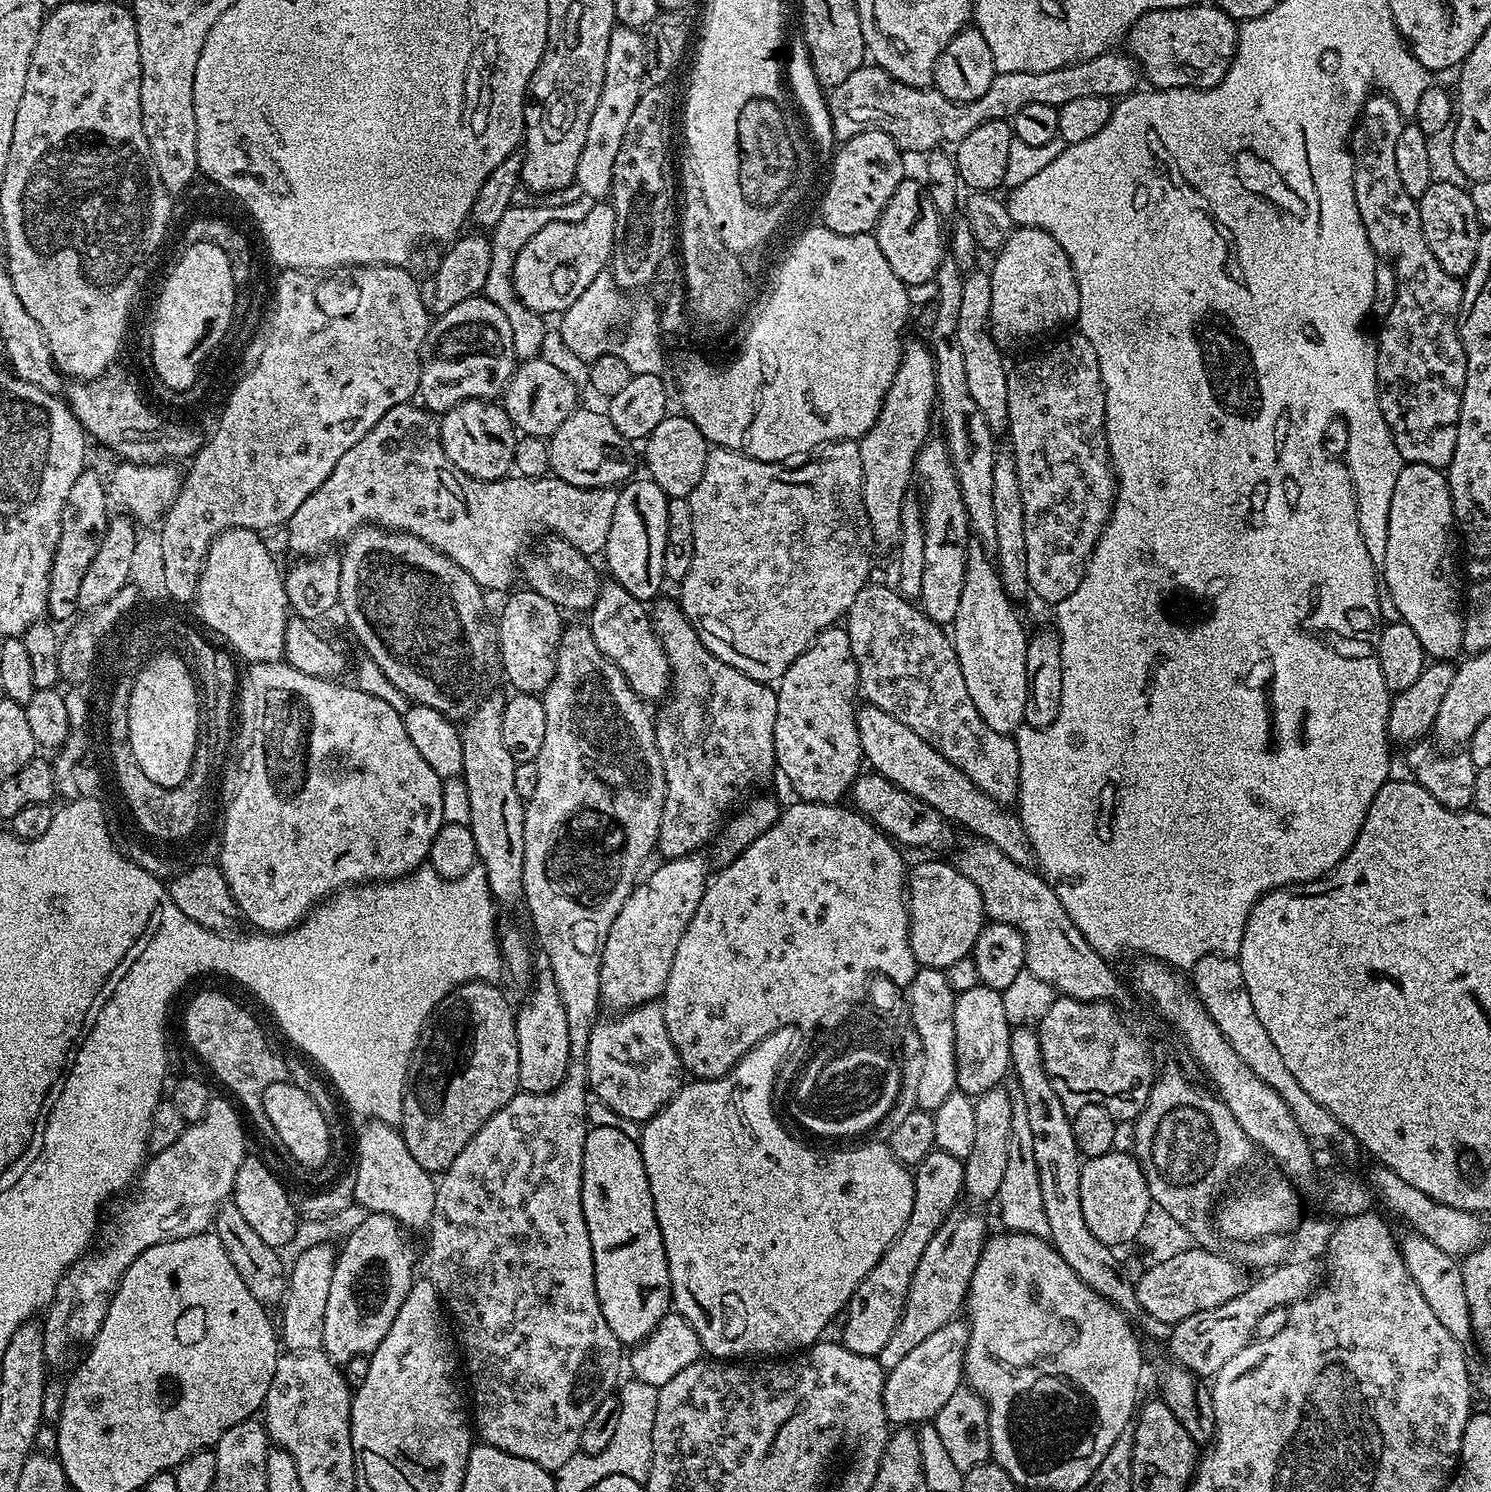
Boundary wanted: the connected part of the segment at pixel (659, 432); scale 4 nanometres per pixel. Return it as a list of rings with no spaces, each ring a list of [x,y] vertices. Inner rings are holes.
[[[669,414],[643,441],[644,464],[648,467],[647,475],[668,497],[683,496],[685,498],[698,486],[698,478],[702,478],[702,470],[706,470],[706,458],[710,445],[694,426],[694,422],[683,414]]]

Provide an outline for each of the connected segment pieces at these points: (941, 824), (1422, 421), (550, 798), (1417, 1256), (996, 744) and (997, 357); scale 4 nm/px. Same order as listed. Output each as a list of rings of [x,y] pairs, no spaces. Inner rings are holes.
[[[868,770],[857,776],[850,789],[850,800],[853,800],[851,803],[855,811],[871,820],[885,836],[905,849],[929,848],[932,851],[929,853],[940,854],[943,848],[948,848],[952,844],[953,825],[945,820],[942,814],[938,814],[938,810],[906,794],[906,790],[894,786],[894,782],[874,771]]]
[[[1372,94],[1363,101],[1350,137],[1354,202],[1358,202],[1358,214],[1362,218],[1362,226],[1366,226],[1366,238],[1370,238],[1370,246],[1377,257],[1391,261],[1397,278],[1394,308],[1382,321],[1381,328],[1384,329],[1380,332],[1380,341],[1374,344],[1376,394],[1381,402],[1382,415],[1386,418],[1394,445],[1404,462],[1444,470],[1454,458],[1460,407],[1466,386],[1466,354],[1464,343],[1460,341],[1460,307],[1464,301],[1464,285],[1457,277],[1446,274],[1438,258],[1430,254],[1430,242],[1426,242],[1426,234],[1422,234],[1420,225],[1419,203],[1406,194],[1402,181],[1398,179],[1396,146],[1405,123],[1405,116],[1389,96]]]
[[[580,622],[580,624],[572,624],[572,625],[570,625],[570,626],[569,626],[569,628],[568,628],[568,625],[567,625],[567,627],[565,627],[565,628],[564,628],[564,629],[563,629],[563,631],[561,631],[561,633],[560,633],[560,645],[559,645],[559,646],[558,646],[558,650],[557,650],[557,651],[556,651],[556,669],[555,669],[555,670],[554,670],[554,678],[553,678],[553,679],[552,679],[552,680],[551,680],[551,682],[550,682],[550,683],[549,683],[549,684],[548,684],[548,687],[547,687],[547,688],[545,688],[545,689],[544,689],[544,691],[543,691],[543,693],[542,693],[542,699],[543,699],[543,701],[544,701],[544,709],[545,709],[545,710],[546,710],[546,739],[545,739],[545,740],[543,740],[543,741],[542,741],[542,750],[538,750],[538,758],[537,758],[537,759],[536,759],[536,761],[534,761],[534,762],[535,762],[535,764],[536,764],[536,765],[537,765],[537,766],[538,766],[538,787],[536,787],[536,789],[534,789],[534,798],[530,798],[530,799],[529,799],[529,800],[527,800],[527,801],[526,801],[526,803],[525,803],[525,806],[524,806],[524,869],[523,869],[523,870],[522,870],[522,886],[523,886],[523,887],[524,887],[524,895],[523,895],[523,897],[522,897],[522,900],[523,900],[523,903],[525,903],[525,902],[526,902],[526,903],[528,903],[528,912],[529,912],[529,914],[530,914],[530,915],[532,915],[532,928],[533,928],[533,930],[534,930],[534,931],[536,931],[536,940],[537,940],[537,941],[536,941],[536,940],[535,940],[535,943],[536,943],[536,944],[537,944],[537,945],[538,945],[538,948],[539,948],[539,944],[538,944],[538,943],[540,943],[540,948],[541,948],[541,950],[542,950],[542,951],[544,951],[544,956],[545,956],[545,958],[546,958],[546,959],[548,959],[548,968],[547,968],[547,971],[548,971],[548,972],[549,972],[549,973],[550,973],[550,975],[552,975],[552,977],[553,977],[553,978],[554,978],[554,980],[555,980],[555,982],[556,982],[556,985],[557,985],[557,986],[558,986],[558,990],[559,990],[559,991],[560,991],[560,997],[561,997],[561,998],[562,998],[562,1006],[563,1006],[563,1007],[564,1007],[564,1009],[565,1009],[565,1010],[566,1010],[566,1026],[567,1026],[567,1030],[568,1030],[568,1037],[569,1037],[569,1038],[570,1038],[570,1054],[569,1054],[569,1055],[568,1055],[568,1069],[567,1069],[567,1070],[566,1070],[566,1074],[565,1074],[565,1075],[564,1075],[564,1077],[563,1077],[563,1078],[562,1078],[562,1082],[561,1082],[561,1083],[560,1083],[560,1084],[559,1084],[559,1085],[558,1085],[558,1086],[557,1086],[557,1087],[556,1087],[556,1088],[555,1088],[555,1089],[554,1089],[554,1090],[553,1090],[553,1091],[552,1091],[552,1092],[533,1092],[533,1093],[531,1093],[531,1096],[530,1096],[530,1098],[524,1098],[524,1099],[528,1099],[528,1100],[523,1100],[523,1098],[517,1098],[517,1099],[515,1099],[515,1100],[511,1100],[511,1101],[510,1101],[510,1102],[506,1102],[506,1106],[502,1106],[502,1110],[498,1110],[498,1111],[497,1111],[497,1112],[496,1112],[496,1113],[495,1113],[495,1114],[493,1114],[493,1115],[492,1115],[492,1116],[491,1116],[491,1117],[490,1117],[490,1118],[489,1118],[489,1120],[487,1120],[487,1121],[486,1121],[486,1122],[485,1122],[485,1124],[484,1124],[484,1125],[482,1125],[482,1126],[481,1126],[481,1127],[480,1127],[480,1129],[479,1129],[479,1130],[478,1130],[478,1134],[474,1134],[474,1138],[470,1138],[470,1142],[466,1142],[466,1146],[462,1146],[462,1154],[458,1154],[458,1158],[454,1158],[454,1162],[450,1162],[450,1166],[449,1166],[449,1167],[448,1167],[448,1169],[446,1169],[446,1171],[444,1171],[444,1173],[443,1173],[443,1174],[442,1174],[442,1175],[441,1175],[441,1176],[440,1176],[440,1177],[439,1177],[439,1180],[438,1180],[438,1183],[437,1183],[437,1185],[436,1185],[436,1197],[435,1197],[435,1198],[434,1198],[434,1210],[433,1210],[433,1211],[432,1211],[432,1223],[431,1223],[431,1225],[430,1225],[430,1227],[429,1227],[429,1228],[428,1228],[428,1229],[427,1229],[427,1232],[426,1232],[426,1235],[428,1235],[428,1272],[426,1272],[426,1276],[427,1276],[427,1279],[429,1279],[429,1280],[431,1280],[431,1281],[432,1281],[432,1284],[433,1284],[433,1286],[434,1286],[434,1287],[435,1287],[435,1288],[436,1288],[436,1289],[437,1289],[437,1290],[438,1290],[438,1294],[439,1294],[439,1295],[440,1295],[440,1299],[441,1299],[441,1301],[442,1301],[442,1303],[443,1303],[443,1305],[444,1305],[444,1307],[445,1307],[445,1309],[446,1309],[446,1312],[447,1312],[447,1315],[448,1315],[448,1316],[449,1316],[449,1317],[451,1317],[451,1319],[452,1319],[452,1320],[453,1320],[453,1321],[455,1321],[455,1323],[456,1323],[456,1320],[457,1320],[457,1322],[458,1322],[458,1323],[460,1323],[460,1328],[461,1328],[461,1332],[458,1332],[458,1344],[459,1344],[459,1347],[460,1347],[460,1348],[461,1348],[461,1349],[462,1349],[462,1360],[463,1360],[463,1363],[464,1363],[464,1360],[465,1360],[465,1362],[466,1362],[466,1363],[468,1363],[468,1380],[469,1380],[469,1382],[470,1382],[470,1383],[472,1383],[472,1396],[471,1396],[471,1392],[470,1392],[470,1408],[471,1408],[471,1411],[472,1411],[472,1412],[473,1412],[473,1413],[474,1413],[474,1432],[475,1432],[475,1435],[476,1435],[476,1436],[477,1436],[477,1437],[479,1437],[479,1439],[480,1439],[480,1440],[481,1440],[481,1441],[483,1441],[483,1443],[485,1443],[485,1444],[488,1444],[488,1445],[490,1445],[490,1447],[491,1447],[491,1448],[497,1448],[497,1449],[498,1449],[498,1450],[502,1450],[502,1451],[503,1451],[503,1452],[505,1452],[505,1453],[506,1453],[506,1454],[514,1454],[514,1455],[515,1455],[515,1456],[517,1456],[517,1457],[518,1457],[518,1458],[526,1458],[526,1459],[527,1459],[527,1460],[533,1460],[533,1461],[534,1461],[534,1463],[536,1463],[536,1464],[537,1464],[537,1465],[538,1465],[538,1466],[542,1466],[542,1467],[543,1467],[543,1468],[545,1468],[545,1470],[547,1470],[547,1472],[551,1472],[551,1473],[555,1473],[555,1471],[556,1471],[556,1468],[557,1468],[557,1467],[558,1467],[558,1466],[562,1466],[562,1462],[566,1462],[566,1458],[570,1458],[570,1457],[571,1457],[571,1456],[572,1456],[572,1455],[573,1455],[573,1454],[574,1454],[574,1453],[576,1453],[576,1452],[577,1452],[577,1450],[578,1450],[578,1449],[579,1449],[579,1447],[580,1447],[580,1439],[581,1439],[581,1438],[582,1438],[582,1430],[583,1430],[583,1429],[584,1429],[584,1427],[585,1427],[585,1426],[586,1426],[586,1422],[590,1422],[590,1417],[592,1417],[592,1416],[593,1416],[593,1415],[594,1415],[594,1410],[598,1410],[598,1406],[602,1406],[602,1402],[603,1402],[603,1401],[604,1401],[604,1400],[605,1400],[605,1398],[606,1398],[606,1397],[607,1397],[607,1396],[611,1396],[611,1395],[613,1395],[613,1392],[614,1392],[614,1389],[615,1389],[615,1388],[616,1388],[616,1387],[617,1387],[617,1384],[618,1384],[618,1381],[619,1381],[619,1380],[620,1380],[620,1379],[621,1379],[621,1376],[620,1376],[620,1364],[621,1364],[621,1368],[622,1368],[622,1356],[621,1356],[621,1360],[620,1360],[620,1351],[622,1351],[622,1345],[621,1345],[621,1343],[620,1343],[620,1340],[619,1340],[619,1339],[618,1339],[618,1338],[614,1338],[614,1330],[610,1330],[610,1326],[606,1326],[606,1318],[602,1318],[602,1306],[601,1306],[601,1305],[600,1305],[600,1303],[599,1303],[599,1302],[598,1302],[598,1294],[597,1294],[597,1293],[596,1293],[596,1287],[595,1287],[595,1286],[594,1286],[594,1254],[593,1254],[593,1253],[592,1253],[592,1247],[591,1247],[591,1246],[590,1246],[590,1230],[586,1230],[586,1218],[585,1218],[585,1217],[584,1217],[584,1215],[583,1215],[583,1214],[582,1214],[582,1174],[583,1174],[583,1173],[584,1173],[584,1171],[583,1171],[583,1170],[582,1170],[582,1162],[583,1162],[583,1161],[584,1161],[584,1147],[585,1147],[585,1146],[586,1146],[586,1134],[587,1134],[587,1133],[588,1133],[588,1130],[589,1130],[589,1127],[590,1127],[590,1125],[589,1125],[589,1122],[588,1122],[588,1116],[587,1116],[587,1110],[588,1110],[588,1103],[589,1103],[589,1101],[590,1101],[590,1089],[589,1089],[589,1087],[588,1087],[588,1071],[587,1071],[587,1070],[586,1070],[586,1050],[587,1050],[587,1049],[588,1049],[588,1043],[589,1043],[589,1042],[590,1042],[590,1034],[591,1034],[591,1033],[592,1033],[592,1031],[593,1031],[593,1030],[594,1030],[594,1026],[595,1026],[595,1025],[596,1025],[596,1023],[597,1023],[597,1022],[598,1022],[598,1017],[599,1017],[599,1016],[600,1016],[600,1015],[601,1015],[601,1013],[600,1013],[600,1014],[599,1014],[599,1012],[600,1012],[600,1008],[601,1008],[601,1009],[602,1009],[602,1001],[601,1001],[601,999],[600,999],[600,967],[601,967],[601,966],[602,966],[602,950],[603,950],[603,949],[604,949],[604,947],[605,947],[605,946],[606,946],[606,938],[607,938],[607,937],[608,937],[608,935],[609,935],[609,934],[610,934],[610,926],[614,926],[614,918],[618,918],[618,910],[622,910],[622,906],[623,906],[623,905],[624,905],[624,903],[625,903],[625,902],[626,902],[626,898],[627,898],[627,897],[628,897],[628,896],[629,896],[629,895],[630,895],[630,894],[631,894],[631,893],[632,893],[632,889],[633,889],[633,888],[635,888],[635,887],[636,887],[636,885],[637,885],[637,883],[638,883],[638,881],[639,881],[639,880],[640,880],[640,879],[641,879],[641,876],[642,876],[642,871],[641,871],[641,872],[640,872],[640,867],[642,867],[642,866],[643,866],[643,864],[644,864],[644,863],[646,863],[646,862],[647,862],[647,860],[648,860],[648,855],[650,855],[650,854],[651,854],[651,852],[654,852],[654,849],[655,849],[655,848],[656,848],[656,839],[657,839],[657,838],[658,838],[658,830],[659,830],[659,829],[660,829],[660,823],[661,823],[661,822],[662,822],[662,806],[663,806],[663,805],[664,805],[664,795],[665,795],[665,794],[666,794],[666,782],[665,782],[665,781],[664,781],[664,771],[663,771],[663,770],[662,770],[662,762],[661,762],[661,761],[660,761],[660,755],[659,755],[659,754],[658,754],[658,746],[657,746],[657,745],[656,745],[656,726],[655,726],[655,723],[654,723],[654,720],[653,720],[653,717],[652,717],[652,716],[651,716],[651,715],[650,715],[650,712],[649,712],[649,716],[648,716],[648,712],[647,712],[647,710],[646,710],[646,709],[644,709],[644,708],[647,708],[647,707],[646,707],[646,704],[645,704],[645,701],[643,701],[643,700],[641,700],[641,699],[640,699],[640,697],[639,697],[639,696],[637,696],[637,694],[636,694],[636,691],[635,691],[635,690],[634,690],[634,689],[632,689],[632,687],[631,687],[631,686],[630,686],[630,682],[626,682],[626,678],[625,678],[625,677],[624,677],[624,675],[623,675],[623,674],[622,674],[622,672],[621,672],[621,671],[620,671],[620,670],[618,670],[618,668],[617,668],[617,667],[616,667],[616,666],[614,666],[614,664],[613,664],[613,663],[612,663],[612,662],[610,662],[610,660],[609,660],[609,659],[608,659],[608,658],[606,658],[606,656],[605,656],[605,655],[604,655],[604,654],[602,654],[602,650],[598,650],[598,646],[597,646],[597,645],[596,645],[596,643],[595,643],[595,642],[594,642],[594,634],[593,634],[593,633],[592,633],[592,631],[591,631],[591,630],[590,630],[590,629],[589,629],[589,628],[588,628],[588,625],[587,625],[587,623],[584,623],[584,622]]]
[[[1408,1230],[1405,1233],[1404,1240],[1402,1236],[1399,1241],[1400,1253],[1406,1262],[1406,1270],[1410,1270],[1410,1278],[1414,1278],[1414,1282],[1418,1282],[1418,1290],[1422,1290],[1422,1298],[1426,1298],[1430,1311],[1437,1316],[1438,1322],[1442,1322],[1442,1326],[1446,1326],[1446,1330],[1450,1330],[1450,1334],[1454,1334],[1456,1340],[1471,1341],[1474,1333],[1466,1302],[1466,1286],[1462,1282],[1464,1269],[1461,1261],[1438,1250],[1434,1242],[1422,1238],[1416,1232]]]
[[[869,582],[864,585],[862,590],[858,590],[858,598],[854,598],[854,606],[850,606],[846,617],[846,627],[850,638],[850,650],[854,650],[854,658],[858,666],[859,691],[862,693],[863,699],[869,704],[886,710],[886,714],[898,718],[898,722],[910,726],[910,730],[914,730],[914,734],[918,734],[918,738],[930,742],[930,746],[934,746],[934,750],[938,750],[938,754],[942,754],[951,764],[958,766],[958,770],[962,770],[962,774],[971,778],[987,796],[994,798],[997,803],[1005,806],[1015,805],[1020,794],[1020,767],[1018,766],[1016,741],[1009,733],[990,730],[990,726],[986,726],[986,722],[982,722],[982,714],[978,714],[974,701],[970,698],[970,690],[966,690],[966,678],[962,678],[962,666],[958,666],[958,654],[956,648],[952,645],[951,635],[941,625],[935,624],[931,618],[925,616],[913,601],[900,595],[895,587],[887,588],[886,585],[875,584],[875,582]]]
[[[975,270],[967,273],[962,282],[962,303],[958,309],[958,334],[956,342],[962,346],[962,359],[966,366],[966,382],[978,410],[982,410],[993,436],[1000,438],[1008,430],[1008,403],[1006,382],[1009,365],[1004,364],[1005,353],[992,337],[990,318],[990,275],[987,271]]]

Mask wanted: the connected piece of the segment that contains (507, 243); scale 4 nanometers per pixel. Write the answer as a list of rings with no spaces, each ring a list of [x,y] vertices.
[[[589,196],[575,199],[572,202],[564,202],[554,206],[519,206],[519,204],[513,204],[490,230],[488,238],[491,248],[490,264],[482,294],[488,301],[494,302],[509,319],[510,328],[513,331],[514,352],[519,361],[535,359],[541,355],[540,350],[546,340],[546,326],[543,322],[545,320],[543,315],[532,312],[516,296],[512,282],[513,264],[526,242],[534,238],[535,234],[555,225],[552,224],[554,222],[561,225],[582,222],[582,219],[590,214],[590,210],[596,203]]]

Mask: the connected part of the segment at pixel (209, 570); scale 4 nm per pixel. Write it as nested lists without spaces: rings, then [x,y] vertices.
[[[231,528],[217,536],[204,559],[204,569],[198,582],[194,607],[200,611],[200,620],[212,632],[217,632],[237,657],[245,656],[253,664],[280,660],[284,654],[286,626],[290,619],[290,609],[284,589],[284,572],[276,565],[274,557],[268,553],[266,545],[260,541],[261,533],[250,528]]]

